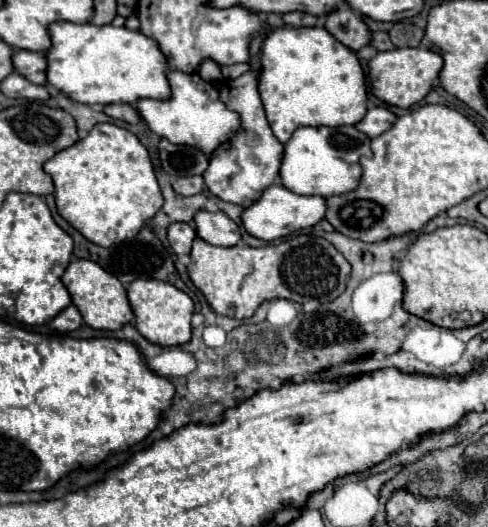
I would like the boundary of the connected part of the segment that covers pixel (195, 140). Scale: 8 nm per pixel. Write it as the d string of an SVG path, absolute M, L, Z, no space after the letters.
M170 72L170 84L170 100L138 100L138 114L158 136L168 138L172 144L186 144L198 148L210 158L210 152L214 152L214 148L218 148L222 140L226 140L226 144L230 142L230 132L234 132L234 126L238 126L238 112L230 112L230 108L222 104L218 88L212 82L202 80L198 72Z

